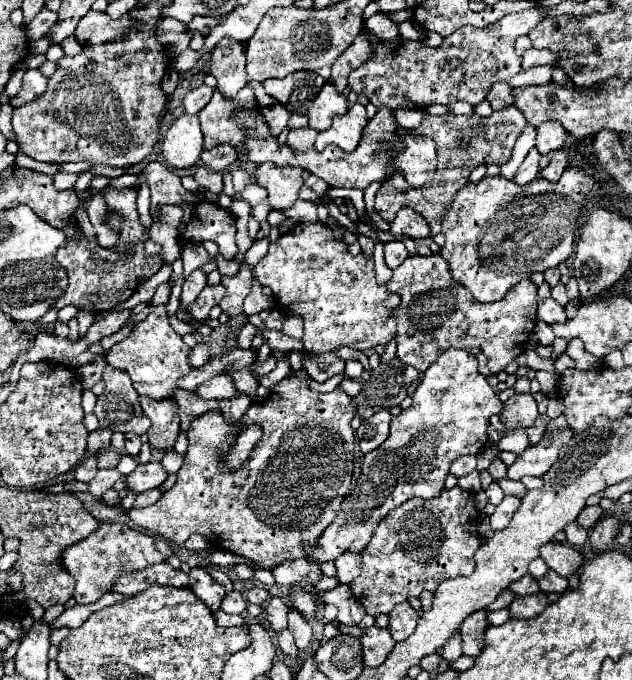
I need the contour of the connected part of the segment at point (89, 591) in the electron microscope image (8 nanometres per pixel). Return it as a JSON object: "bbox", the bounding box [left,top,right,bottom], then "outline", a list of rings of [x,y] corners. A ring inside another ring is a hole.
{"bbox":[63,522,175,604],"outline":[[[103,522],[91,536],[63,552],[63,566],[75,578],[77,604],[93,604],[109,592],[123,574],[145,570],[149,564],[167,562],[171,554],[175,554],[175,550],[163,538],[135,532],[125,522]]]}

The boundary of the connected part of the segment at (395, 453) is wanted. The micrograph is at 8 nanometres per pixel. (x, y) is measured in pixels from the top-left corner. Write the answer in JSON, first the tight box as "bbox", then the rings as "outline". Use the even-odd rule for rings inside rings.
{"bbox":[307,350,503,564],"outline":[[[445,350],[425,372],[413,392],[411,406],[391,420],[387,442],[365,454],[353,492],[343,500],[339,514],[319,538],[319,548],[307,550],[307,558],[321,564],[337,560],[345,550],[361,552],[389,510],[413,496],[435,498],[441,494],[451,464],[463,454],[479,454],[485,448],[489,418],[501,412],[503,402],[485,376],[479,374],[475,356],[467,350]]]}

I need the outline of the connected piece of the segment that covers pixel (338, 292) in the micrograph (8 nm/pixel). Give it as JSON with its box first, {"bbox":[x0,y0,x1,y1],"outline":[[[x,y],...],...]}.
{"bbox":[253,222,399,354],"outline":[[[323,222],[313,224],[295,224],[289,232],[279,236],[277,242],[269,244],[269,252],[261,262],[253,268],[253,274],[261,282],[261,286],[267,286],[273,290],[273,300],[277,310],[283,316],[299,314],[305,322],[305,336],[303,344],[305,350],[323,354],[331,352],[339,346],[351,346],[357,350],[371,350],[377,344],[387,344],[395,334],[395,320],[393,314],[399,308],[399,296],[391,294],[387,290],[387,284],[377,282],[375,264],[373,260],[367,260],[365,254],[353,256],[347,250],[347,244],[337,240]]]}

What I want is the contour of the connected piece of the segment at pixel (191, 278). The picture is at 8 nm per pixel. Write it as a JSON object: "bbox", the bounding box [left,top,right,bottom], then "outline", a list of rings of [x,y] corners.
{"bbox":[181,270,207,314],"outline":[[[195,270],[195,272],[191,272],[187,278],[185,278],[185,282],[183,282],[183,292],[181,292],[181,308],[185,310],[185,314],[189,314],[187,312],[187,306],[191,304],[191,302],[195,302],[195,298],[201,294],[201,290],[207,286],[207,276],[205,276],[205,272],[201,272],[201,270]]]}

